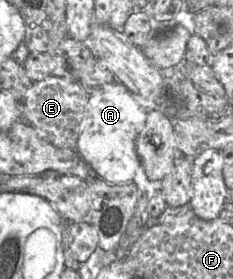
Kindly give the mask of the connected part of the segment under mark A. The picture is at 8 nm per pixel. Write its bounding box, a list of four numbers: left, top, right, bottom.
[76,80,147,184]

